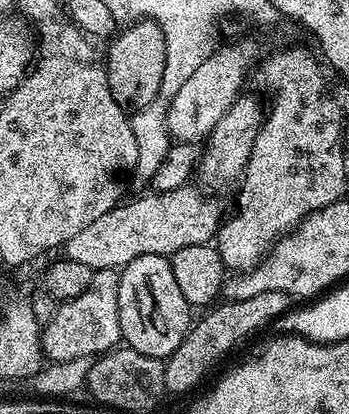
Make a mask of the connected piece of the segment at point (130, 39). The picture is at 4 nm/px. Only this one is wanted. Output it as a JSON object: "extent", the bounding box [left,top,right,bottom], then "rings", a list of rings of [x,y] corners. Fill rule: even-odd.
{"extent":[105,18,165,113],"rings":[[[148,18],[139,19],[124,27],[124,31],[122,28],[110,40],[111,48],[107,55],[105,51],[105,62],[113,101],[117,101],[117,105],[121,105],[124,111],[134,113],[154,101],[161,89],[165,72],[165,36],[161,25]]]}

